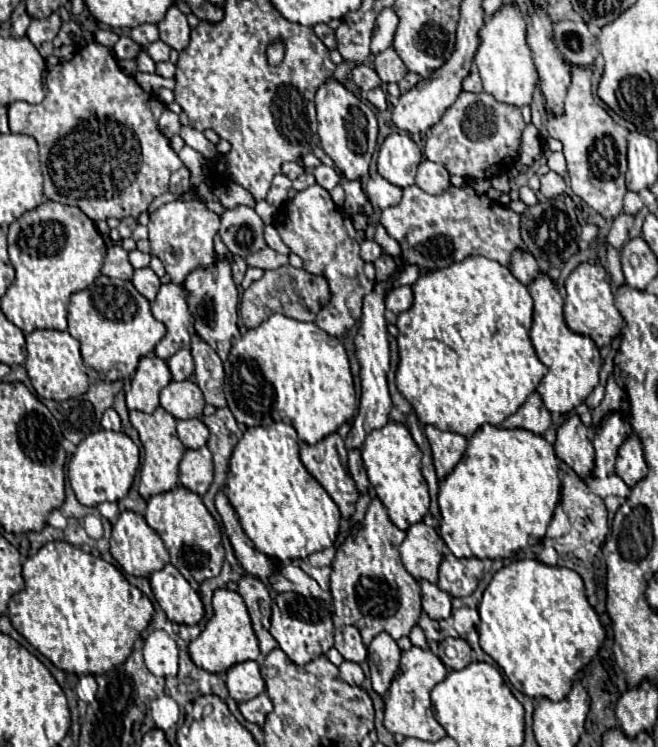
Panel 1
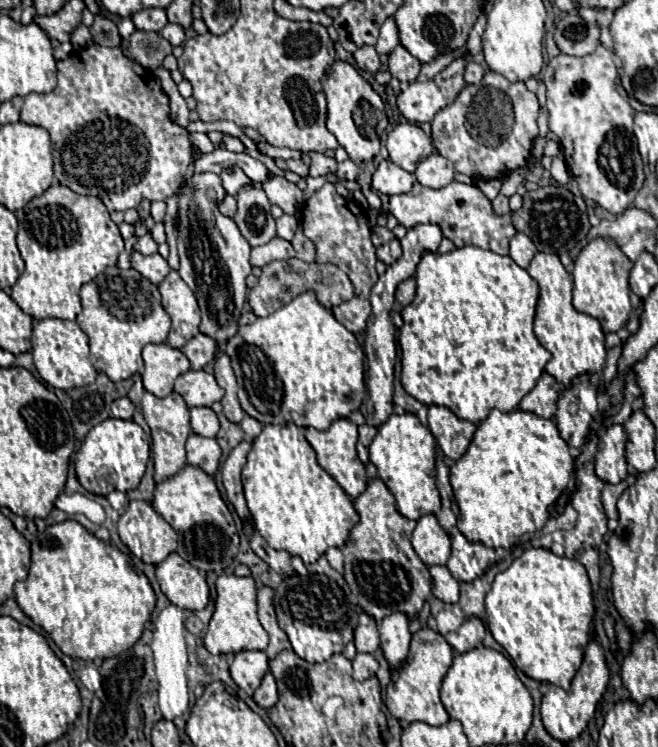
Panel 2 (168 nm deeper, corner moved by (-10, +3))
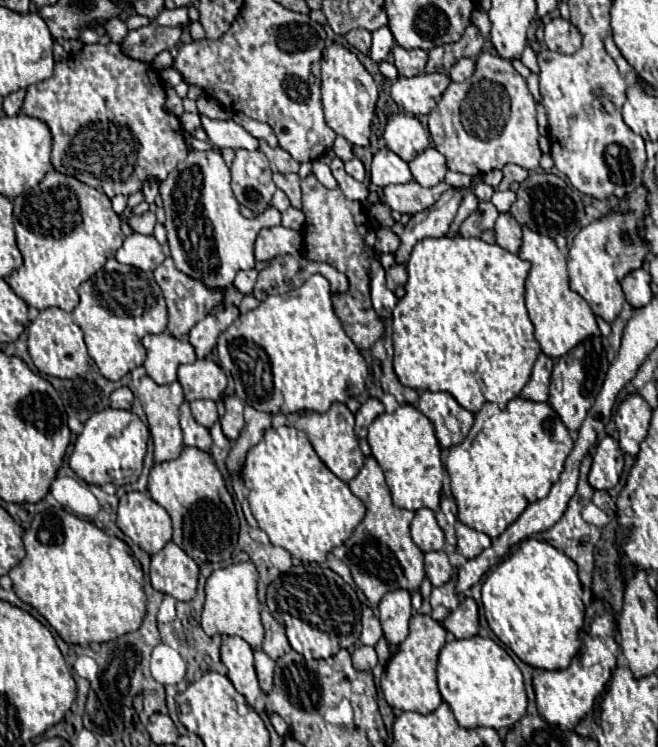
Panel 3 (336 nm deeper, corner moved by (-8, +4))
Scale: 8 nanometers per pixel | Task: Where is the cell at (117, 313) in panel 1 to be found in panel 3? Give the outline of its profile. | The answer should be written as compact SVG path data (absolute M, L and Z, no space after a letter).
M108 259L102 269L78 287L78 295L80 303L72 311L72 317L84 333L90 357L100 373L110 381L122 379L128 371L144 363L146 351L142 347L142 337L146 333L166 331L168 311L152 273Z

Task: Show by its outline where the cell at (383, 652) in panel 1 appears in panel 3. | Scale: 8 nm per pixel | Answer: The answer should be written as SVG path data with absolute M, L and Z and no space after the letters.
M388 591L380 599L380 623L384 637L390 645L398 645L408 635L408 621L412 617L410 593L408 591Z

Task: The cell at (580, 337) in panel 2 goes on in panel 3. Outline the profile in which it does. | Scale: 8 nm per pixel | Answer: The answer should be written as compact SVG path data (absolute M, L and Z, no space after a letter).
M530 227L522 229L522 247L518 253L522 259L530 261L530 273L526 277L526 309L534 323L534 335L542 347L542 351L558 359L566 355L572 347L582 343L592 333L598 333L596 317L590 305L570 289L566 257L558 249L556 241L548 235L538 235L538 231L530 231Z

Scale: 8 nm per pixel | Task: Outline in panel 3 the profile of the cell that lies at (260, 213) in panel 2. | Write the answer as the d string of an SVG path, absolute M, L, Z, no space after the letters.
M238 149L232 161L232 191L240 205L264 213L276 191L272 171L262 151Z

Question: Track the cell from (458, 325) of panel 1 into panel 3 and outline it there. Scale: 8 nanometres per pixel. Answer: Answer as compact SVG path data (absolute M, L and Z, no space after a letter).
M444 235L418 241L408 257L406 271L406 293L392 311L394 371L400 383L416 391L446 391L472 413L486 401L506 407L528 383L532 365L540 353L540 343L534 339L534 325L524 305L524 281L530 263L482 239Z

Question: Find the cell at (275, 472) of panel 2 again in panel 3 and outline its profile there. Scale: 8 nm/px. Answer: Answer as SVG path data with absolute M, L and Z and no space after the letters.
M282 425L282 427L270 427L262 441L254 447L250 447L246 461L244 461L244 481L246 487L250 489L248 493L248 503L250 503L250 511L254 515L254 519L258 521L258 527L262 531L266 531L266 535L270 537L272 545L284 547L292 557L300 559L300 561L316 561L322 563L326 561L326 555L342 545L352 531L356 529L356 525L362 521L366 507L362 503L362 499L358 499L344 481L340 481L316 455L316 451L312 449L308 437L304 431L298 431L290 425Z

